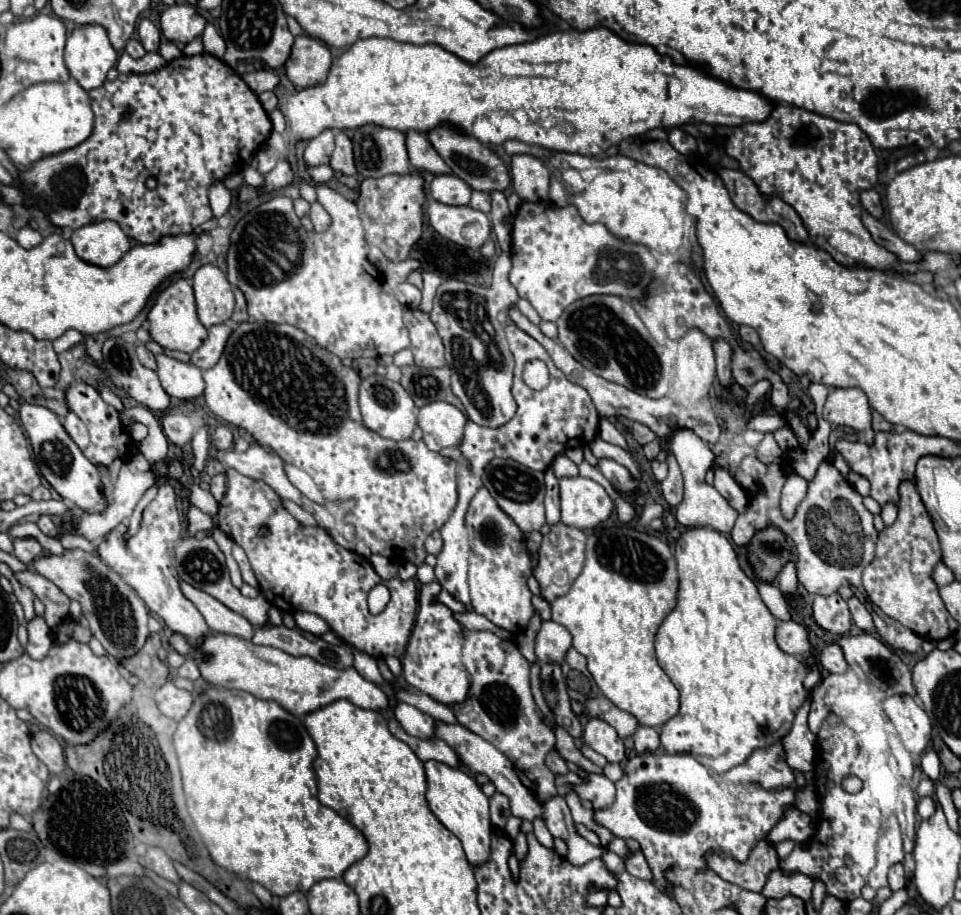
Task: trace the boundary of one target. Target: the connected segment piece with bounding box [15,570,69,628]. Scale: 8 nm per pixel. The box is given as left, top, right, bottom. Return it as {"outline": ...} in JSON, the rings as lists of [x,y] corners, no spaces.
{"outline":[[[25,570],[25,572],[17,572],[15,574],[17,580],[31,588],[33,594],[45,604],[45,622],[51,628],[57,628],[59,624],[63,624],[67,620],[67,612],[69,612],[69,598],[47,578],[43,578],[41,574],[33,572],[33,570]]]}

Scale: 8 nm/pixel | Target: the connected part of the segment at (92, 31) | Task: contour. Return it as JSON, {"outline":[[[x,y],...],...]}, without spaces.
{"outline":[[[83,24],[83,26],[75,26],[69,36],[67,36],[67,44],[65,44],[65,64],[71,72],[71,76],[85,88],[85,90],[93,90],[99,88],[105,78],[107,72],[117,64],[117,50],[111,46],[107,30],[99,24]]]}

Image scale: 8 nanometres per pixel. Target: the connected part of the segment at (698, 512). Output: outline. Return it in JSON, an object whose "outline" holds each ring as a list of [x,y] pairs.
{"outline":[[[675,430],[669,436],[669,448],[677,458],[683,472],[683,480],[685,480],[685,496],[683,496],[683,502],[677,506],[677,520],[683,526],[709,526],[719,530],[721,534],[729,534],[739,512],[711,484],[705,482],[705,474],[709,466],[715,462],[715,456],[709,450],[707,442],[703,442],[691,430]]]}

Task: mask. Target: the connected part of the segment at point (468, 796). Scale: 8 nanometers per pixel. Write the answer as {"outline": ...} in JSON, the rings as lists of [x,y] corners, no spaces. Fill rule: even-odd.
{"outline":[[[427,760],[427,802],[431,812],[449,828],[463,844],[463,850],[473,866],[489,860],[489,838],[491,838],[491,820],[489,820],[489,798],[483,794],[479,784],[461,768],[451,768],[443,762]]]}

